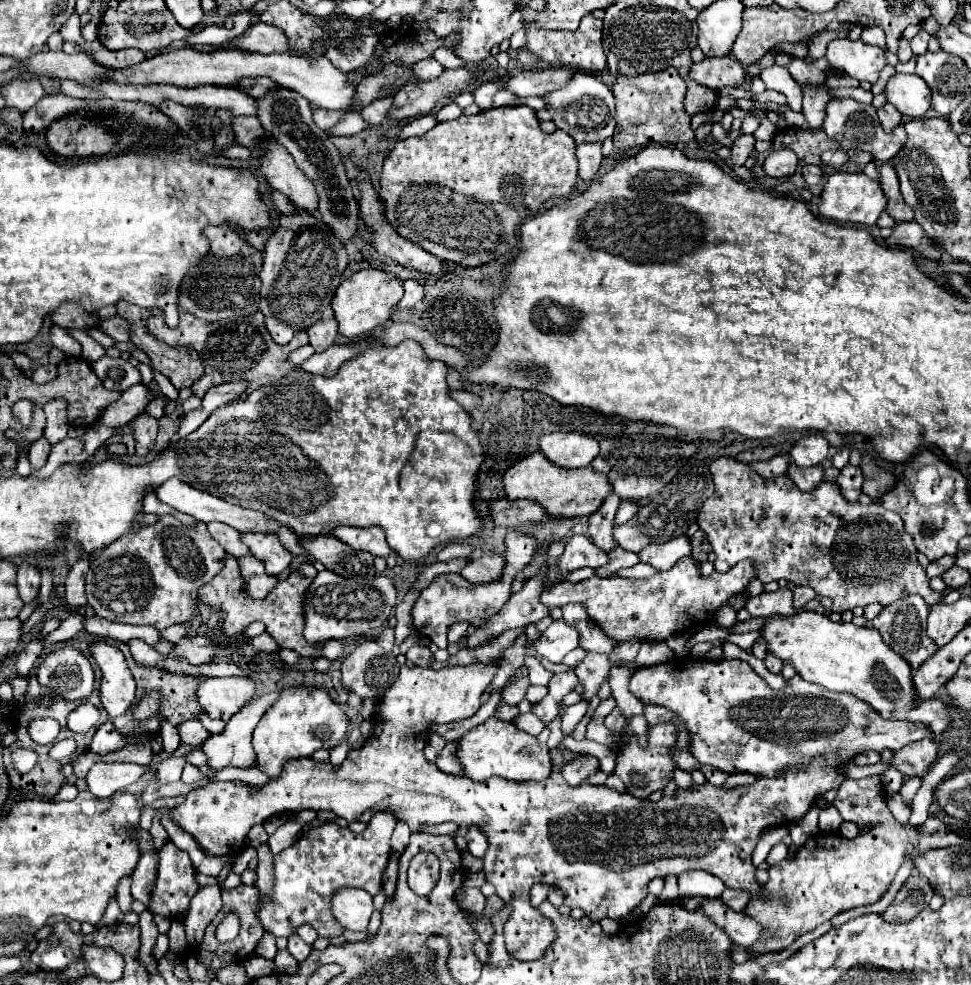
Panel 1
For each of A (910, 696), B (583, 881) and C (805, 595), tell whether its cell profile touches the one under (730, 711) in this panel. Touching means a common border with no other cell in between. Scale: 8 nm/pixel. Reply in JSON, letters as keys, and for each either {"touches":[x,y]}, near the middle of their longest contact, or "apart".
{"A":{"touches":[864,702]},"B":{"touches":[803,767]},"C":"apart"}

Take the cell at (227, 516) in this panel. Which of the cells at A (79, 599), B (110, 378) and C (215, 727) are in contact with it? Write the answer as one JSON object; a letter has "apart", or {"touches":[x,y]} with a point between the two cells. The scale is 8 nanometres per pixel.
{"A":"apart","B":"apart","C":"apart"}

